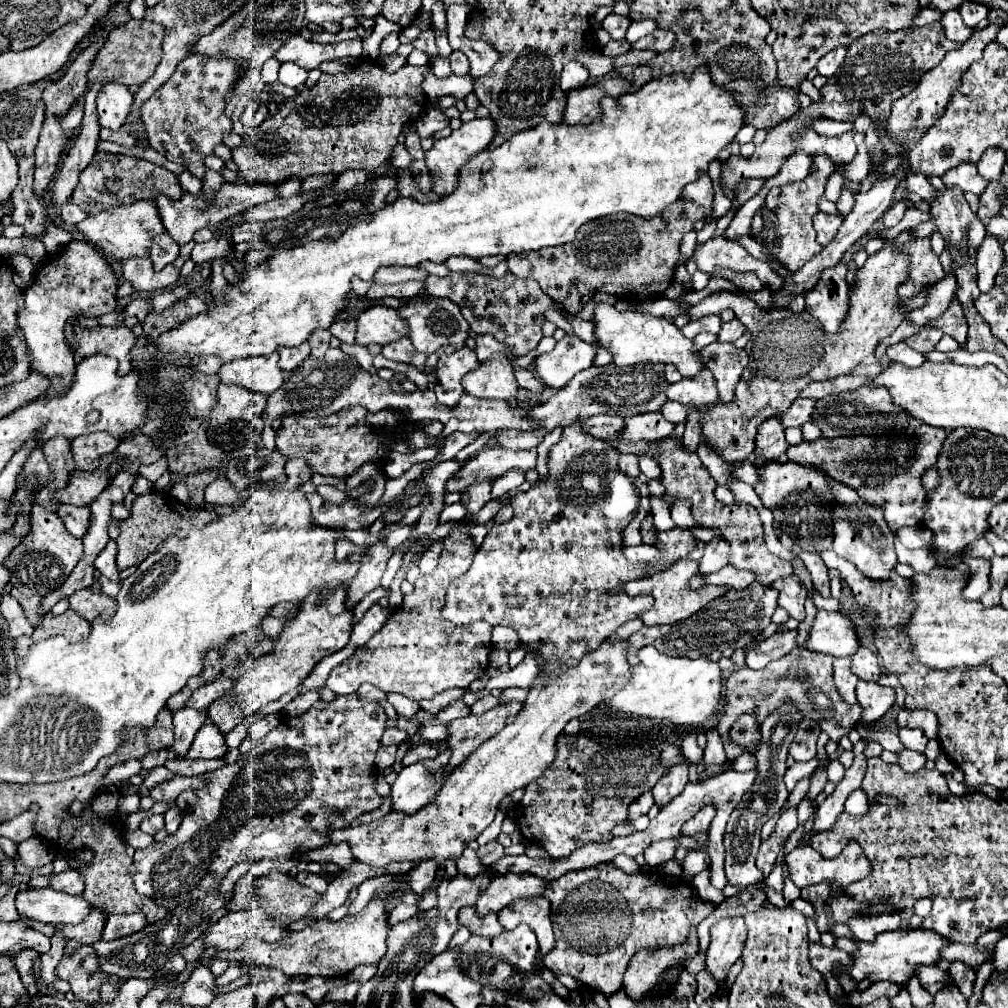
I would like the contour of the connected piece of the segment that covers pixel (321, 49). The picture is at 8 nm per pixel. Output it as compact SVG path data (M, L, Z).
M295 34L293 38L289 38L283 48L275 54L275 58L279 62L297 62L301 68L307 68L307 70L313 70L317 68L321 62L325 60L333 60L335 58L335 48L329 44L329 46L323 46L323 44L317 44L317 42L311 42L311 40L305 40L303 36Z

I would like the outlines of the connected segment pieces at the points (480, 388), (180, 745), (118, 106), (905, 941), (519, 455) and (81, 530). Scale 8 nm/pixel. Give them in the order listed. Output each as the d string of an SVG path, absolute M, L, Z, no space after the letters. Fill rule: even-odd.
M505 354L481 362L479 368L463 376L461 384L467 394L477 398L509 400L511 396L517 396L519 390L513 374L513 364Z
M189 706L173 712L175 744L173 744L171 750L175 754L183 756L189 750L189 746L191 746L195 734L199 732L199 728L205 724L205 720L207 720L207 712L205 710L195 710L195 708L189 708Z
M105 82L97 94L97 118L99 124L111 130L119 130L133 106L133 94L129 86L119 82Z
M907 930L907 932L881 932L879 936L875 936L873 942L859 942L857 950L853 954L849 954L851 958L851 966L843 966L839 964L835 968L837 974L849 976L855 984L861 980L867 980L871 984L881 982L881 980L889 980L889 982L897 982L903 984L909 980L909 976L913 974L913 970L917 966L931 966L939 960L939 950L947 946L943 936L939 936L937 932L931 930Z
M501 446L484 448L481 454L467 460L455 478L447 482L447 490L463 490L465 486L483 482L483 480L495 480L505 476L509 470L533 470L537 466L537 448L531 450L507 450Z
M61 504L57 516L63 520L67 532L75 538L81 538L85 534L85 528L89 528L89 506Z

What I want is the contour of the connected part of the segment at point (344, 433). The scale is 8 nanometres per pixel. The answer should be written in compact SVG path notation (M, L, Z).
M361 406L347 408L329 417L307 418L293 414L282 419L282 427L276 431L275 443L286 459L304 458L313 468L313 472L345 480L355 474L363 464L383 460L381 428L367 424L365 416L367 410Z

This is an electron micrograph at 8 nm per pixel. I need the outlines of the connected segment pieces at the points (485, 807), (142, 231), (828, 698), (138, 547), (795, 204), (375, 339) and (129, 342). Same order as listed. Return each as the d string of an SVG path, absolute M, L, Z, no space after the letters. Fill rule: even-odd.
M627 640L623 642L601 642L597 650L585 656L573 672L551 674L551 682L541 688L539 680L529 690L529 696L517 714L515 722L507 724L497 736L481 744L459 768L445 780L437 796L413 816L399 812L387 814L379 820L361 826L339 828L329 836L331 844L347 842L355 862L369 866L387 866L391 862L413 862L435 860L439 866L445 860L457 862L465 850L465 844L475 840L495 818L501 798L517 788L525 788L543 776L553 764L555 740L563 732L565 724L593 710L601 700L607 700L629 680L627 664Z
M141 200L129 206L107 208L95 216L87 216L83 222L75 224L75 228L85 236L89 244L95 246L97 252L101 252L105 258L113 258L119 262L129 258L145 258L149 252L149 240L165 232L161 218L157 216L155 202L149 202L149 200Z
M801 648L801 660L799 660L797 668L787 670L785 676L781 676L773 682L765 670L753 670L747 666L737 668L733 674L729 674L725 678L725 706L721 710L721 716L719 716L719 722L715 728L723 740L727 758L733 762L735 758L739 758L743 754L743 748L729 740L729 732L739 716L755 714L757 722L761 724L771 712L777 712L783 704L793 704L803 718L815 720L821 726L821 730L829 734L829 738L833 742L839 742L853 728L857 728L857 724L861 724L861 708L859 706L849 708L841 700L841 696L833 684L833 660L835 658L831 654L809 652L807 648Z
M153 490L153 492L137 496L137 500L133 502L129 520L119 522L121 534L117 538L117 550L119 550L117 552L117 568L125 570L131 566L139 566L149 556L149 552L155 552L157 546L161 544L161 540L165 540L165 536L169 536L171 532L175 532L179 538L185 538L191 528L203 528L213 520L217 520L215 512L179 504L171 498L169 492Z
M813 154L815 162L817 162L817 172L813 176L807 176L803 182L795 182L795 184L787 184L781 188L781 196L779 196L779 204L773 210L773 214L777 216L777 222L765 222L759 234L759 240L771 246L771 252L777 256L777 260L791 272L795 272L797 268L801 268L807 260L811 260L817 252L821 252L821 246L815 242L815 228L813 228L813 218L819 212L819 198L823 198L823 190L825 184L833 172L833 162L825 156L825 154ZM777 228L781 238L777 238Z
M371 306L357 316L357 344L389 344L407 336L405 322L399 318L399 312L387 306Z
M75 326L75 344L71 344L75 356L87 358L95 354L117 356L119 360L119 376L131 372L131 354L129 350L135 346L137 338L131 334L129 328L111 328L99 326L95 330L87 330Z

